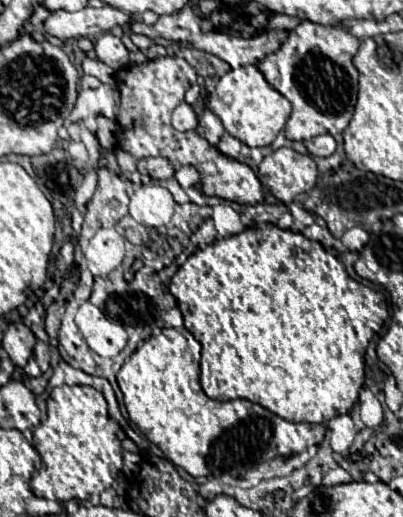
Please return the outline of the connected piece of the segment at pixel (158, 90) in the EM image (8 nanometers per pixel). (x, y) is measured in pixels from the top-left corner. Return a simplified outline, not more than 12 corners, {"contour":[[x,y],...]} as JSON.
{"contour":[[177,56],[121,68],[121,146],[201,174],[199,188],[237,204],[265,189],[247,164],[171,112],[195,84]]}

